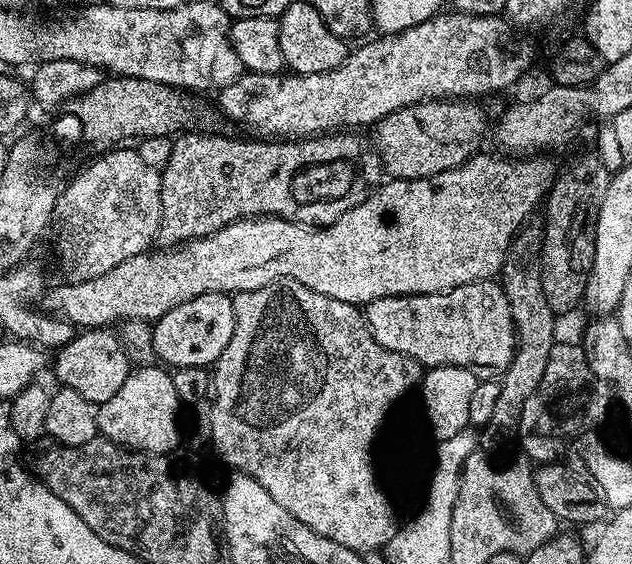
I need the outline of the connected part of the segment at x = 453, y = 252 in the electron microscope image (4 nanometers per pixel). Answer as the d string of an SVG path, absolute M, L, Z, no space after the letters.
M475 153L462 164L461 167L453 167L444 173L436 173L430 179L390 179L383 182L381 186L370 192L367 199L360 205L356 205L351 211L345 211L335 223L329 225L307 225L305 223L294 223L290 219L280 219L277 217L247 217L237 219L235 223L229 223L227 227L212 232L211 235L199 235L196 239L175 242L173 245L166 245L163 251L147 249L120 261L108 273L100 277L92 277L88 281L71 283L62 281L59 287L47 286L43 290L40 300L40 307L43 312L52 313L58 319L67 319L78 329L102 329L107 325L115 324L123 319L145 319L156 321L164 317L176 305L188 301L197 295L203 295L209 291L221 291L223 293L237 293L240 291L251 291L260 289L269 283L276 283L279 279L294 279L300 285L308 285L316 293L324 293L336 301L344 301L355 305L370 303L373 299L385 301L390 295L435 295L441 291L451 291L453 287L468 285L469 283L479 283L485 279L493 280L501 272L502 263L506 259L506 254L510 248L511 241L518 234L520 228L527 222L526 219L534 210L539 210L540 204L549 192L556 178L556 166L550 159L538 159L542 157L507 157L502 155L482 155Z

